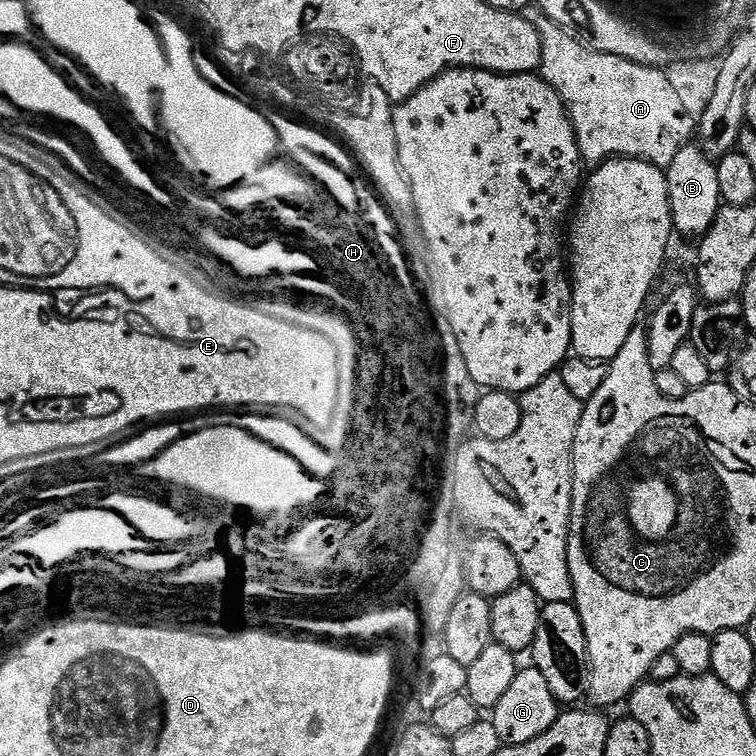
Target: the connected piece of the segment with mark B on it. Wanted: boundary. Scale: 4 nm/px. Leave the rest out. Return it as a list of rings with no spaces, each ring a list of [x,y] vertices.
[[[689,142],[678,150],[674,162],[666,166],[668,197],[672,211],[672,226],[677,233],[699,238],[705,236],[720,212],[722,199],[718,186],[717,161],[701,148],[699,143]]]

